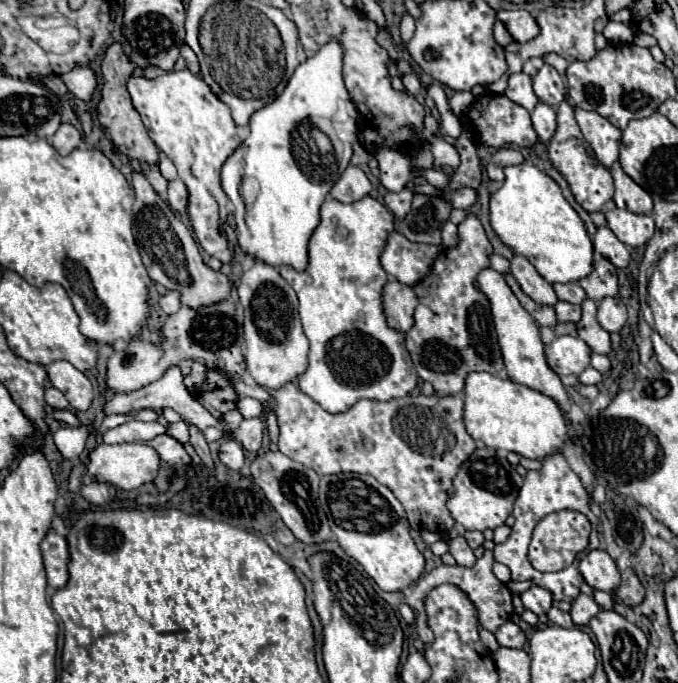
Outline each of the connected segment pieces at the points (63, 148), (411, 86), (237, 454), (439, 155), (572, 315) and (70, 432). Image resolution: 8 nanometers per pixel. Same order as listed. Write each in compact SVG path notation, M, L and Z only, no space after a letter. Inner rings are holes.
M65 123L65 125L61 125L61 127L57 129L57 133L49 139L49 143L51 143L61 155L69 155L71 151L75 151L75 149L79 147L79 143L81 143L81 133L79 133L73 125Z
M409 73L409 75L403 75L401 79L403 79L403 85L405 85L407 93L411 93L411 95L419 95L421 93L421 81L419 81L417 75Z
M227 439L221 443L219 447L219 459L223 465L227 465L229 469L241 469L243 467L243 449L237 441Z
M433 135L429 139L429 145L431 145L431 153L433 153L435 161L437 159L443 159L445 165L451 165L451 167L457 167L459 165L459 155L457 155L457 151L455 151L455 147L451 143L447 143L441 137Z
M557 301L555 313L557 313L559 321L577 323L581 319L581 305L573 305L573 303L567 303L567 301Z
M61 427L59 431L53 433L53 439L55 439L59 453L65 459L73 459L73 457L79 457L83 453L85 441L87 441L89 433L93 433L93 431L95 431L95 427L79 427L79 429Z

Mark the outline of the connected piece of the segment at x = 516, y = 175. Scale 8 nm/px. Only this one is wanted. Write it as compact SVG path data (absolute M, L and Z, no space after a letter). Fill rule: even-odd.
M531 163L511 165L505 169L503 187L491 195L491 227L509 249L529 257L529 261L537 267L541 277L549 283L581 281L593 271L593 241L587 235L585 223L581 221L577 211L567 203L561 187Z

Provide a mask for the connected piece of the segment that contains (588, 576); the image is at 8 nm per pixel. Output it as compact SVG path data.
M603 549L589 551L579 563L579 571L593 589L603 589L607 593L613 593L621 583L621 575L615 561Z

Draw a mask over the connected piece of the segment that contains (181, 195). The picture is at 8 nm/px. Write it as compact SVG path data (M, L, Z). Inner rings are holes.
M171 181L169 183L169 193L167 193L167 201L171 205L171 209L179 215L187 215L187 187L183 185L183 181Z

